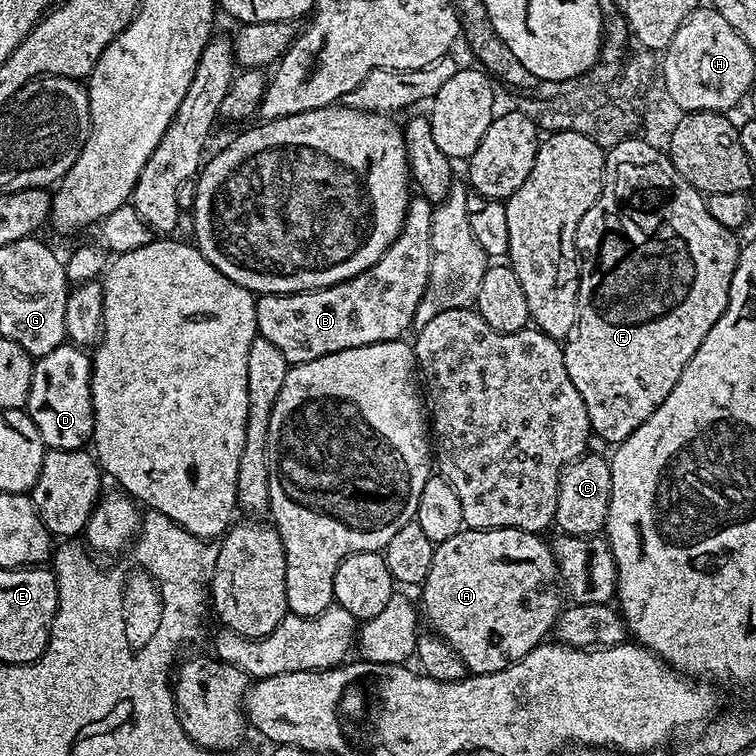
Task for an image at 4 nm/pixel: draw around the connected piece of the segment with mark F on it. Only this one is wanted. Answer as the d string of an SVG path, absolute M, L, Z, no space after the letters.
M629 138L611 145L604 157L604 188L596 200L596 205L591 210L593 217L604 223L604 237L600 240L600 257L596 260L596 269L585 275L580 281L580 292L576 295L576 326L572 329L572 335L567 337L564 349L564 365L566 374L570 374L570 382L574 382L574 390L582 394L582 402L586 402L586 414L590 418L590 426L597 437L601 436L609 446L621 444L662 402L666 402L666 394L674 390L678 378L682 378L682 370L686 370L686 362L694 358L694 350L702 346L702 338L710 334L714 322L722 318L722 314L728 305L730 298L730 282L734 278L736 263L740 257L741 241L736 241L737 233L733 229L722 226L722 222L714 219L710 214L705 193L699 192L678 170L672 165L667 151L655 148L644 140Z

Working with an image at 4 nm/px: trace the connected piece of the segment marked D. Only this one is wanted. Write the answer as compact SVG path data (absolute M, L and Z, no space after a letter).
M65 342L50 350L50 354L39 357L32 365L26 411L34 426L38 426L38 434L42 434L48 448L83 449L92 439L94 426L89 353L71 342Z

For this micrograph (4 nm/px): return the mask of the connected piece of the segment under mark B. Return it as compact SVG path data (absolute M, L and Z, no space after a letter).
M416 194L409 199L406 218L402 222L402 230L398 238L362 274L329 288L311 288L309 292L278 292L256 296L256 330L259 336L266 338L273 346L278 346L282 358L291 366L314 362L314 358L322 358L326 354L334 354L338 350L350 350L358 346L370 346L387 340L398 340L412 327L412 319L428 289L430 278L430 262L432 247L430 246L430 222L432 221L433 204Z

